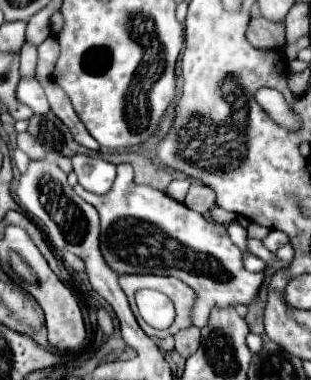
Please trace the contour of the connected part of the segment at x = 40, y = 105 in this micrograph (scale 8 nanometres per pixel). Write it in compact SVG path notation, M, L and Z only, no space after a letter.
M24 79L18 85L18 97L24 105L28 105L36 115L44 115L50 111L46 95L36 79Z

